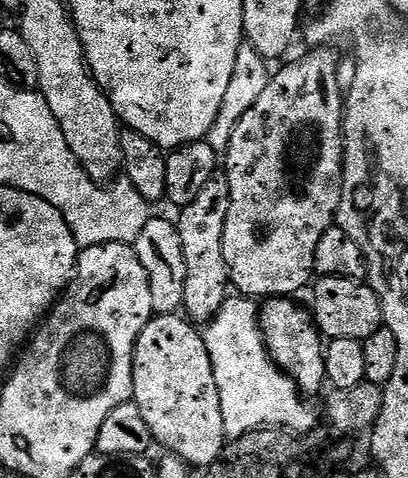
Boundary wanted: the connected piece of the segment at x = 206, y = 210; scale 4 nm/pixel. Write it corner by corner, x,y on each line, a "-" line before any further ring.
216,171
202,186
202,190
185,208
179,209
180,220
175,221
178,234
182,238
182,258
186,262
186,294
184,295
183,315
197,326
207,325
227,302
230,297
230,281
228,267
222,250
222,238
226,230
226,214
230,210
230,182
223,171

